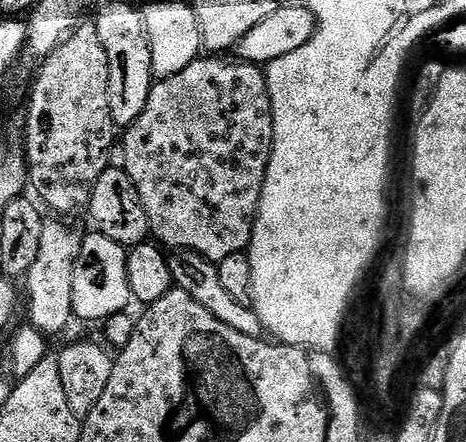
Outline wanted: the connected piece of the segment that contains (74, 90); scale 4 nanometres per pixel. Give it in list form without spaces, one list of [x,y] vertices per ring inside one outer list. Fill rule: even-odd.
[[[80,22],[75,25],[70,33],[54,49],[45,57],[42,57],[39,73],[35,76],[35,85],[31,88],[31,97],[27,100],[27,148],[25,147],[25,155],[27,158],[27,174],[29,177],[30,187],[35,188],[34,195],[38,197],[44,205],[48,204],[52,208],[54,215],[59,218],[71,218],[67,216],[75,216],[79,211],[86,209],[91,202],[91,187],[97,182],[97,178],[101,178],[101,174],[105,174],[107,168],[112,167],[111,150],[117,144],[117,125],[115,119],[111,116],[111,75],[109,74],[109,62],[105,50],[101,46],[101,38],[97,34],[94,23]]]

